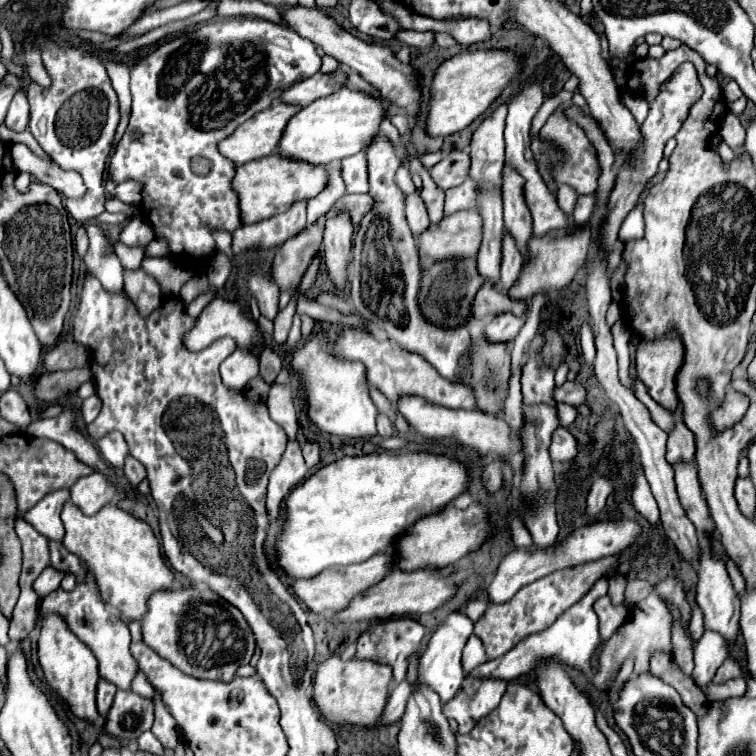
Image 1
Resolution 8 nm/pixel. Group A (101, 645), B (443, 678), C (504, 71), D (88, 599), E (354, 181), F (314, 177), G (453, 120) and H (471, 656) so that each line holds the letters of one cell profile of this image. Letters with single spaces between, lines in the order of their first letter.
A D
B
C G
E
F
H

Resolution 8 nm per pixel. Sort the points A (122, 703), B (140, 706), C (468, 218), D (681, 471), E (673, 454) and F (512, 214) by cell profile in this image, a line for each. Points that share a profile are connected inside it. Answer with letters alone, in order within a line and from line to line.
A B
C
D
E
F

